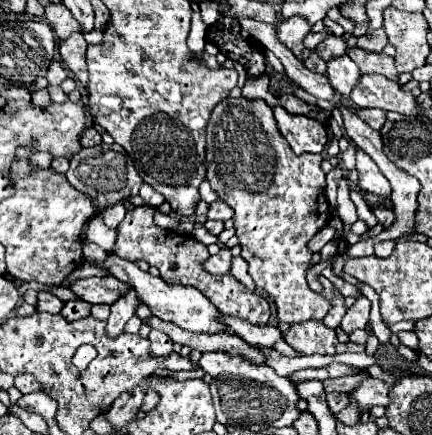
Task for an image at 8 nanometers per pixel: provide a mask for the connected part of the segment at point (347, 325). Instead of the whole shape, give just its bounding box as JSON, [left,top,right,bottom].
[341,297,371,333]

